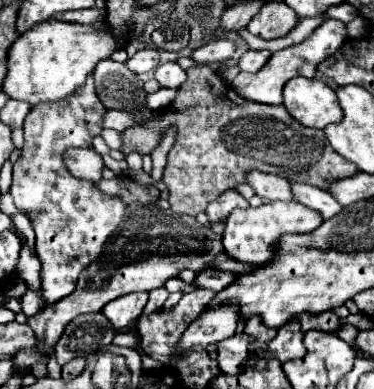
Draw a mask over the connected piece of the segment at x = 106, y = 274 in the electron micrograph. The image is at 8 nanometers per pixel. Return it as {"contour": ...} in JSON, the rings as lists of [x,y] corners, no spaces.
{"contour":[[[134,203],[126,207],[122,223],[110,235],[110,239],[102,247],[100,257],[94,263],[90,263],[88,269],[90,273],[80,275],[74,295],[68,295],[66,299],[48,305],[46,309],[38,311],[34,317],[28,319],[28,325],[34,329],[36,339],[44,339],[50,349],[56,345],[58,335],[62,335],[66,323],[70,323],[76,315],[102,311],[102,307],[112,299],[118,299],[134,291],[158,289],[168,279],[178,277],[182,269],[192,269],[196,273],[204,269],[218,269],[234,275],[246,275],[258,269],[258,265],[240,263],[226,255],[222,235],[214,233],[210,225],[200,225],[194,217],[178,215],[172,209]]]}

